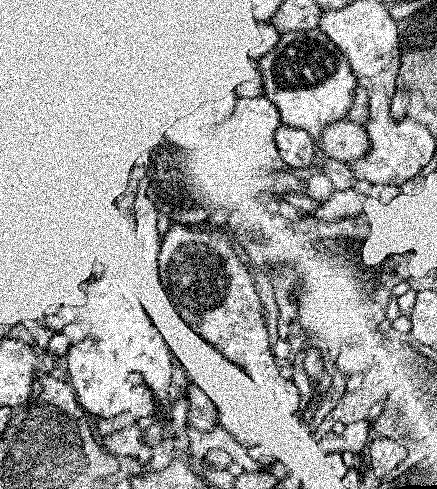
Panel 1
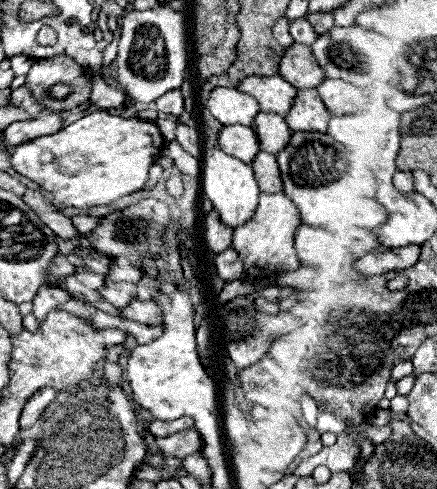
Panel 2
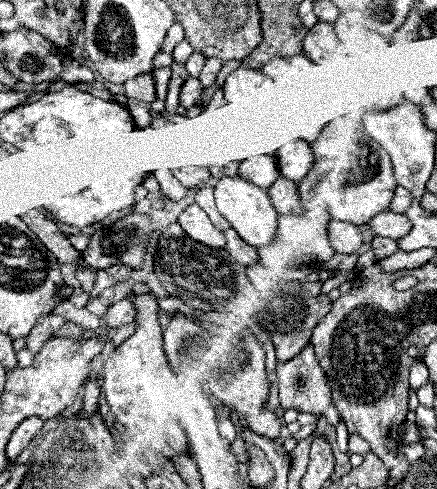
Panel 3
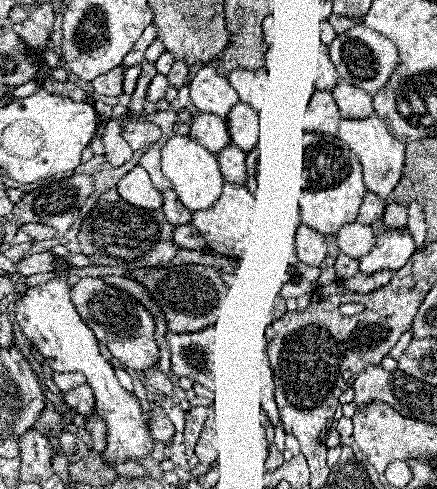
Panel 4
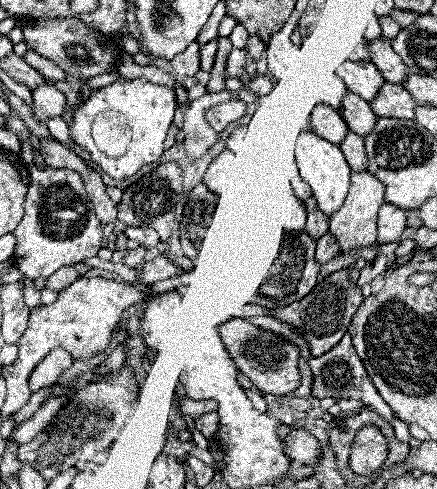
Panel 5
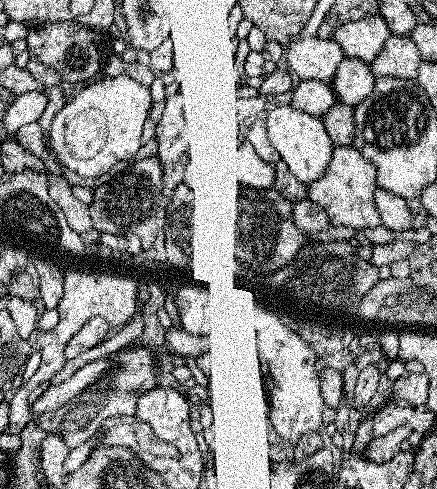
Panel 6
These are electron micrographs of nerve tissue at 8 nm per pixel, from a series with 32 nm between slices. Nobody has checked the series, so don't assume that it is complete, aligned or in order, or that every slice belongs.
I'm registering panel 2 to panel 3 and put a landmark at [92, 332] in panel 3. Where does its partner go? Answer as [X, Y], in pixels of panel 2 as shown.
[112, 320]

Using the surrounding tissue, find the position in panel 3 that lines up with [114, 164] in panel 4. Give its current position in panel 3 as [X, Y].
[172, 202]

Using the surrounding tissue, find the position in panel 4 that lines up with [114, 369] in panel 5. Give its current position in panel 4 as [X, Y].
[4, 355]

